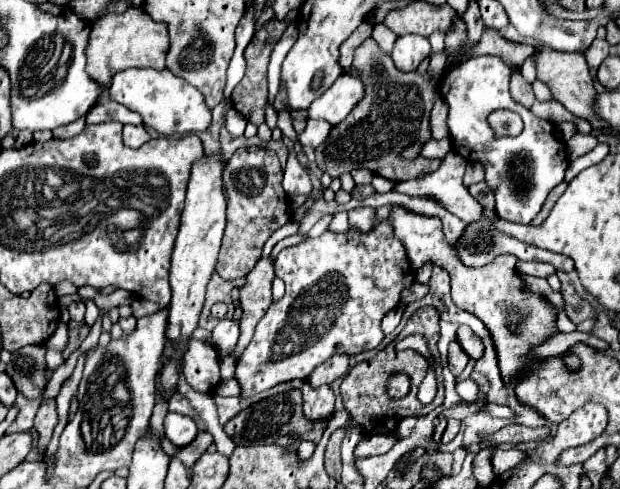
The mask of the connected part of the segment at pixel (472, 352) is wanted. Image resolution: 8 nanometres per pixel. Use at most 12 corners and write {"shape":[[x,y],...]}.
{"shape":[[458,327],[456,333],[462,349],[470,359],[484,351],[482,339],[470,327]]}

